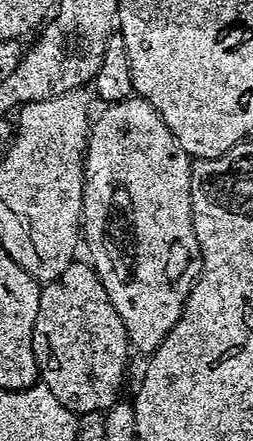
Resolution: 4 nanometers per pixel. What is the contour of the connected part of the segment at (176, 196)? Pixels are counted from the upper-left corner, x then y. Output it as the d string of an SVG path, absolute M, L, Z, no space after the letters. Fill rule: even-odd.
M132 95L127 100L106 104L103 109L103 112L99 116L97 113L96 119L91 123L86 141L80 232L84 237L84 248L90 251L89 263L94 269L94 273L102 279L104 290L108 290L108 298L112 302L112 306L116 306L116 314L120 314L120 318L124 322L124 330L128 334L131 345L137 351L139 348L143 354L149 354L158 349L160 342L164 342L164 338L172 330L172 326L176 326L194 281L202 272L202 251L198 245L196 230L192 222L192 170L190 169L192 157L182 149L180 142L176 142L172 130L168 130L168 126L164 126L160 114L156 114L154 107L141 96Z

